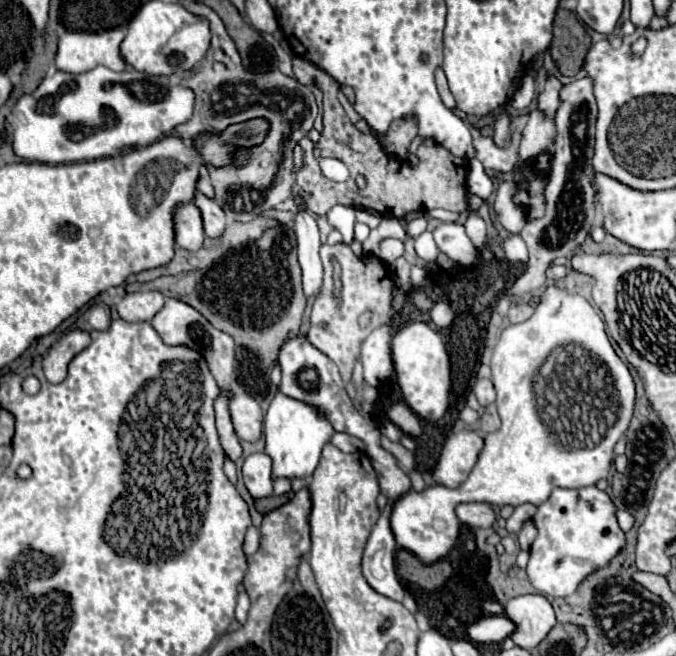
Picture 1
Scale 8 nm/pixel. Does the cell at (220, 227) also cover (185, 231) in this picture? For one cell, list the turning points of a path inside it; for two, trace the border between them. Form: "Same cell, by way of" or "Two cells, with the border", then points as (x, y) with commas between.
Two cells, with the border (194, 202), (202, 212), (204, 231), (207, 235), (207, 238)

